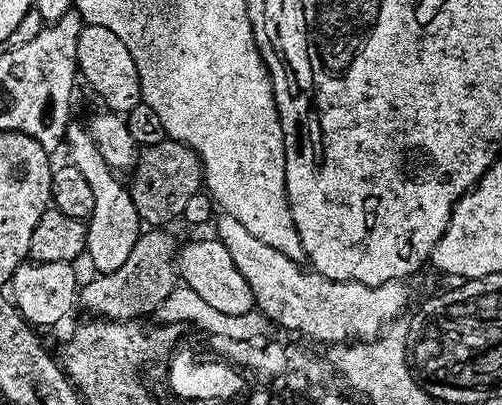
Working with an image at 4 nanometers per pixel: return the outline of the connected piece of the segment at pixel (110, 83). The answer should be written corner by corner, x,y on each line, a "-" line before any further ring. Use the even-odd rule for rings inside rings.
83,23
76,43
77,71
81,79
103,100
109,111
119,114
131,112
137,104
142,103
142,87
136,70
136,62
132,62
132,54
128,54
128,46
108,30
108,26
96,26

